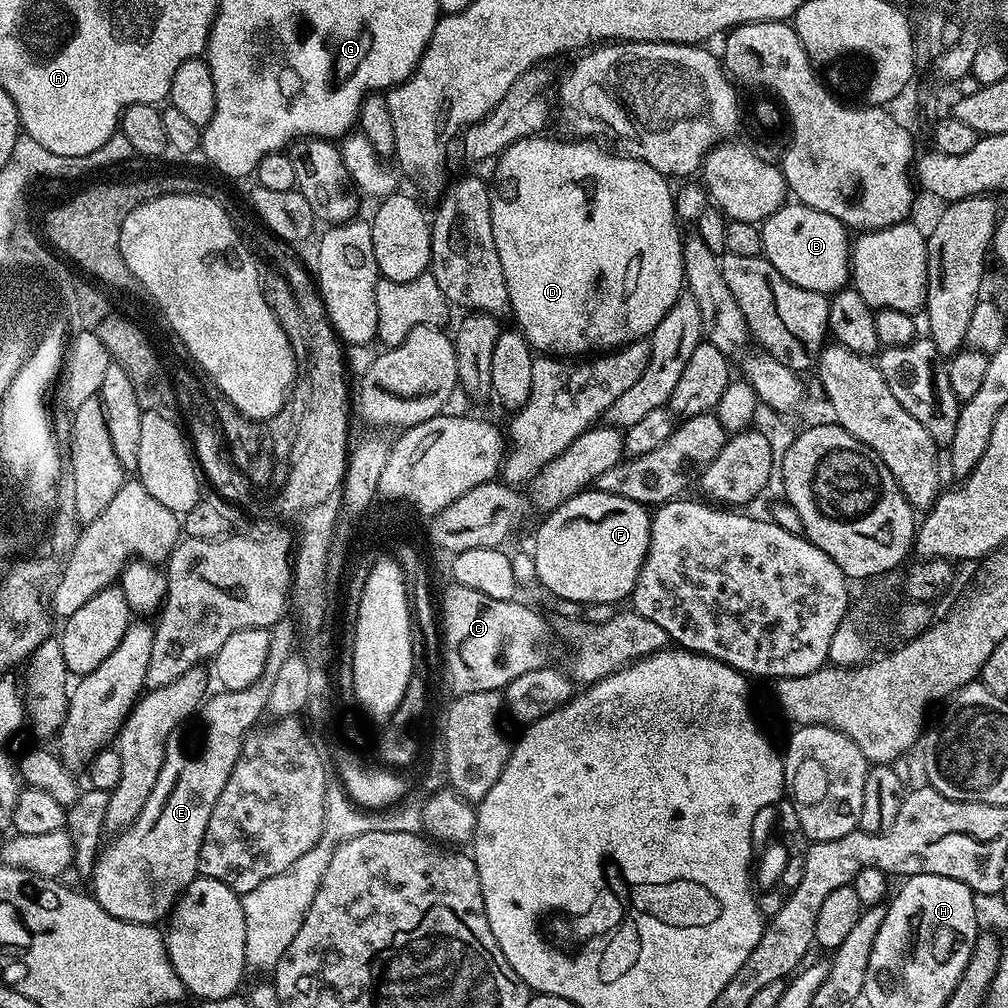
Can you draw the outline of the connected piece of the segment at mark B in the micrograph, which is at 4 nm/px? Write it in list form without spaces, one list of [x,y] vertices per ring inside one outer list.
[[[786,202],[774,214],[770,214],[759,225],[762,238],[762,255],[770,261],[774,270],[786,278],[794,286],[802,286],[802,290],[814,290],[825,294],[835,294],[845,287],[850,280],[850,232],[846,225],[834,214],[822,214],[822,210],[814,210],[799,202]]]

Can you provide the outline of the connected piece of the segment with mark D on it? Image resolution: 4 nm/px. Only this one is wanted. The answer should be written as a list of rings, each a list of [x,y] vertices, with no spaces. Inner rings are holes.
[[[547,135],[527,136],[514,142],[501,152],[495,161],[496,173],[490,176],[490,218],[494,246],[498,246],[498,258],[502,258],[502,274],[506,278],[510,316],[516,319],[515,327],[523,332],[528,343],[540,354],[551,354],[561,358],[580,358],[585,354],[603,354],[609,350],[623,348],[635,340],[651,336],[667,311],[685,291],[683,266],[683,243],[675,208],[673,185],[669,177],[663,176],[654,166],[621,154],[607,152],[588,140],[547,140]]]

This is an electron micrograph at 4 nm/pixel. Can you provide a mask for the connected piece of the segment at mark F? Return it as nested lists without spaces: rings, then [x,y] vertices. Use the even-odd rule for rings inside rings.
[[[585,490],[562,502],[562,506],[547,513],[541,520],[544,521],[536,532],[536,548],[532,552],[536,563],[536,580],[544,583],[545,590],[553,592],[557,601],[573,600],[591,606],[616,604],[631,597],[650,546],[652,517],[645,505],[630,498]]]

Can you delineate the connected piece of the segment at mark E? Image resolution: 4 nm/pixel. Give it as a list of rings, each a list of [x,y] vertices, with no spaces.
[[[281,618],[268,629],[270,634],[270,654],[266,654],[266,666],[263,678],[252,684],[246,690],[226,692],[217,691],[217,696],[209,695],[204,700],[198,715],[196,725],[192,728],[192,737],[181,748],[169,747],[165,754],[165,763],[158,774],[154,788],[146,798],[141,812],[134,818],[131,825],[119,834],[111,837],[112,841],[103,845],[102,851],[96,857],[90,877],[91,895],[114,918],[122,918],[126,922],[135,924],[155,925],[156,920],[162,921],[176,907],[180,896],[190,886],[192,880],[200,871],[200,851],[206,834],[206,826],[210,822],[210,814],[214,810],[214,802],[218,802],[218,794],[222,794],[222,786],[226,786],[226,778],[234,770],[244,745],[244,737],[261,723],[260,715],[265,715],[272,689],[272,680],[278,674],[278,666],[286,662],[288,656],[293,655],[292,643],[296,640],[297,625],[288,618]]]

